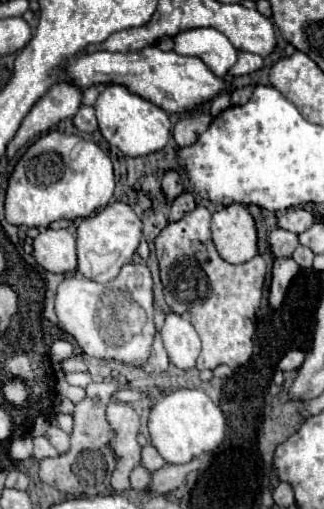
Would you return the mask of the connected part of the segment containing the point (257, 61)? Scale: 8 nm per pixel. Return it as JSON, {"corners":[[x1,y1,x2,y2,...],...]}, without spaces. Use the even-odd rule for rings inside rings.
{"corners":[[239,52,239,60,237,64,229,70,231,76,245,76,245,74,253,74,257,70,263,68,263,58,251,52]]}

